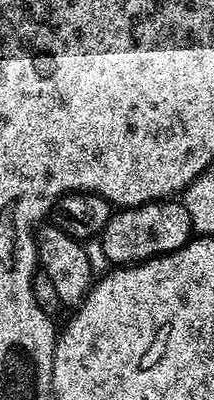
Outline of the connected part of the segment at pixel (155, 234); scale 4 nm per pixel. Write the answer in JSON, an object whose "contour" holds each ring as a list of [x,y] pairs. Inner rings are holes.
{"contour":[[[167,199],[165,201],[150,201],[147,205],[132,205],[119,208],[111,212],[108,223],[100,234],[102,250],[107,262],[114,267],[137,265],[139,261],[149,261],[151,257],[160,257],[164,253],[171,253],[180,247],[184,247],[191,240],[192,230],[188,211],[182,206],[181,200]]]}

